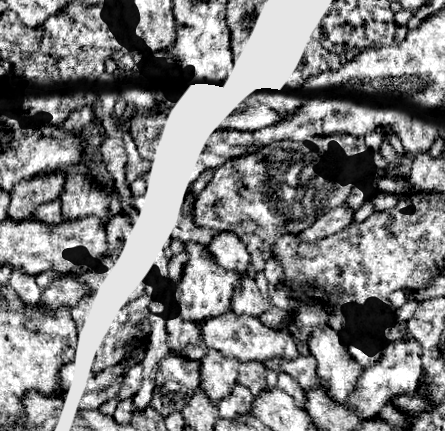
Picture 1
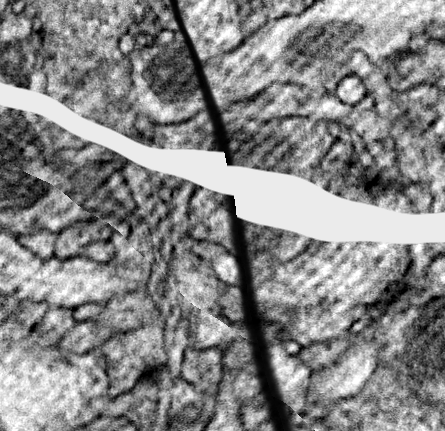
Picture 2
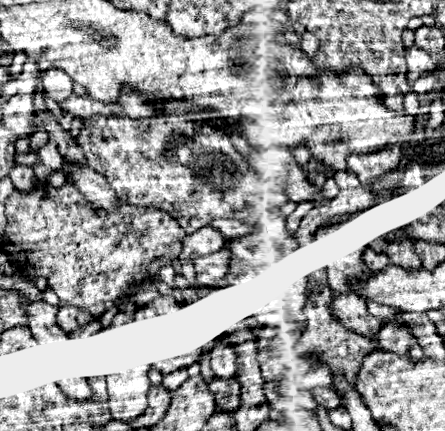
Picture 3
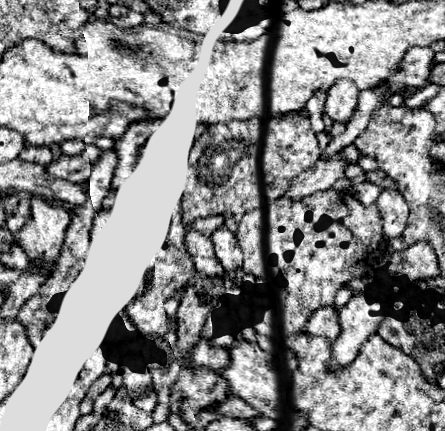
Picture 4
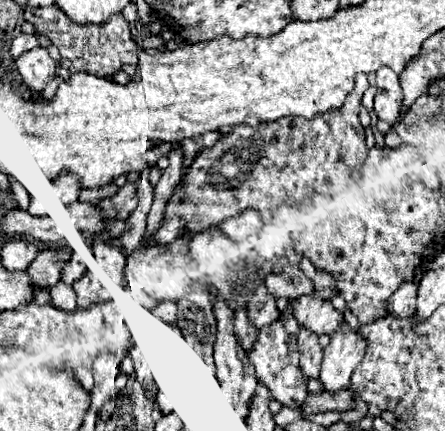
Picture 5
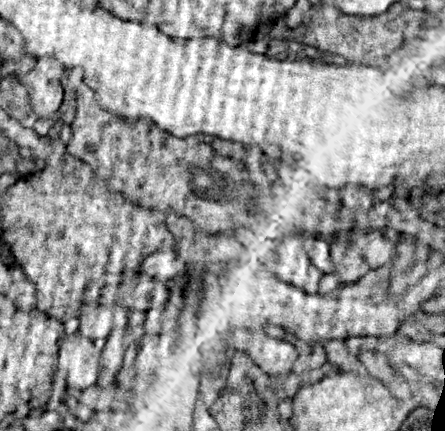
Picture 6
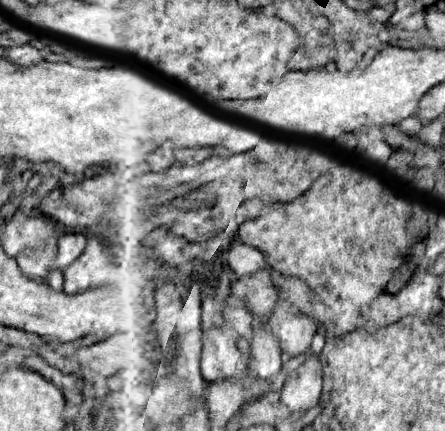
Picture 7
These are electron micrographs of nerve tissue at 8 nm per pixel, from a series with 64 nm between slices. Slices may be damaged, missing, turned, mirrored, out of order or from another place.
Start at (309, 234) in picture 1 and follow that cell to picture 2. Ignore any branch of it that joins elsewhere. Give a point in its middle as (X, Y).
(295, 243)

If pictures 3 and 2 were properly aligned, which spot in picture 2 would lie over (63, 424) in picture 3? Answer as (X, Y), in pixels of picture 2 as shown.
(356, 421)

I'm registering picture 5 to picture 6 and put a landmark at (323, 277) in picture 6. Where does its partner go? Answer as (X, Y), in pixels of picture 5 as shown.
(73, 288)

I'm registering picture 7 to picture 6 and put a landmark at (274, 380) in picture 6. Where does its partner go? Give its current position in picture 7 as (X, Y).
(86, 387)

